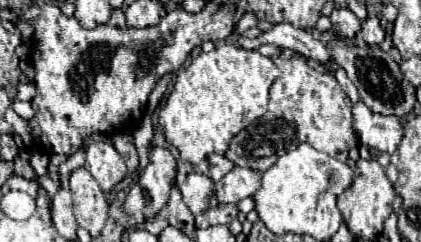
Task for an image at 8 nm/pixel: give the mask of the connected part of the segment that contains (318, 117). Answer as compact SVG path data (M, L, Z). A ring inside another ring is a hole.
M300 58L282 60L282 74L270 88L270 104L266 116L240 130L230 140L224 156L236 166L264 172L284 154L286 136L294 136L294 146L308 142L316 150L322 150L344 162L348 158L348 150L358 144L352 128L350 108L350 98L344 94L332 74L316 72Z

